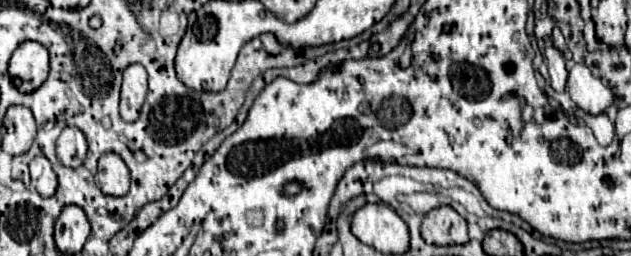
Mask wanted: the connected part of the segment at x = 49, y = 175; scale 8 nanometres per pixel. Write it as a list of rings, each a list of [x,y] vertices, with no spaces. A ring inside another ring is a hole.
[[[37,156],[29,164],[31,170],[31,186],[41,196],[53,196],[57,190],[57,174],[51,168],[51,162],[45,156]]]

